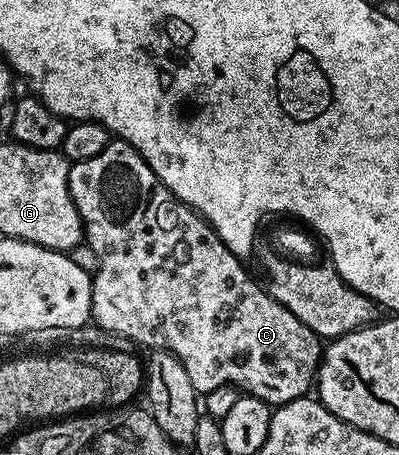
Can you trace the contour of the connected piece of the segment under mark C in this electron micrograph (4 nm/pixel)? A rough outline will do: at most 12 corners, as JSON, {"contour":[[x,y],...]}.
{"contour":[[139,151],[69,167],[100,329],[276,407],[322,338]]}

